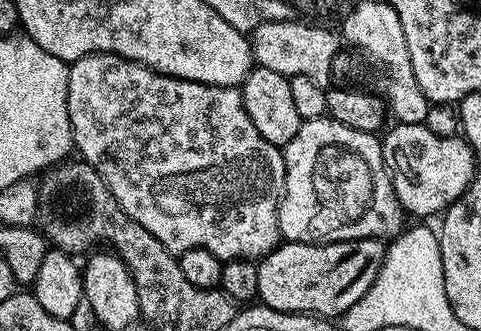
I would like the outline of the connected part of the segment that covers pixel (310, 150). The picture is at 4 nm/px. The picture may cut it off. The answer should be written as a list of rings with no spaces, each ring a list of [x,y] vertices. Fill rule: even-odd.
[[[330,117],[303,121],[297,135],[282,146],[283,187],[279,198],[279,235],[284,242],[321,244],[363,238],[394,239],[405,228],[403,206],[399,204],[391,174],[383,163],[383,146],[373,133],[353,131]]]

